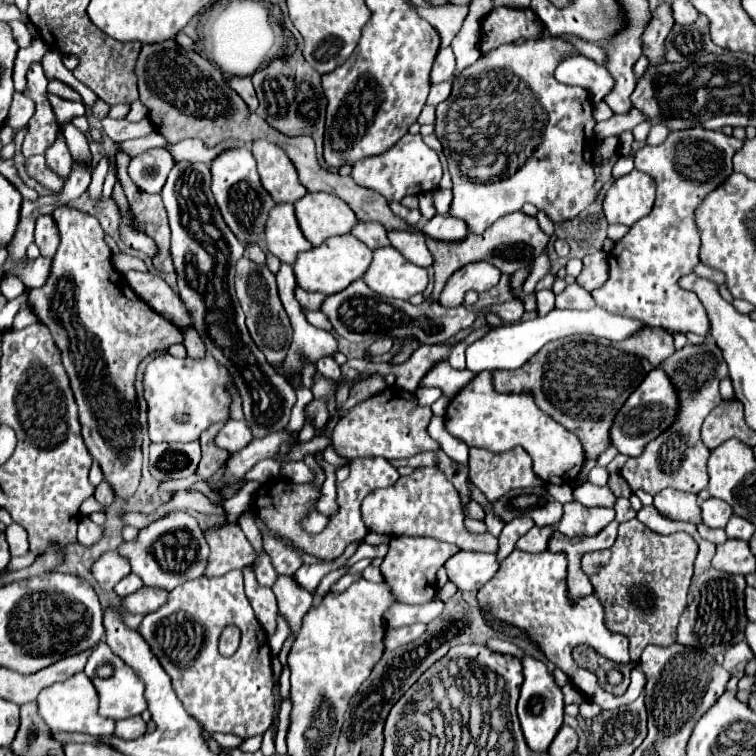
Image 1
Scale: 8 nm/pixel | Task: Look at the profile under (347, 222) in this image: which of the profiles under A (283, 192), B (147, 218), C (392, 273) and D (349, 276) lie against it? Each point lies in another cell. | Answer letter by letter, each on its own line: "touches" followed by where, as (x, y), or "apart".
A: touches (300, 197)
B: apart
C: apart
D: touches (330, 237)

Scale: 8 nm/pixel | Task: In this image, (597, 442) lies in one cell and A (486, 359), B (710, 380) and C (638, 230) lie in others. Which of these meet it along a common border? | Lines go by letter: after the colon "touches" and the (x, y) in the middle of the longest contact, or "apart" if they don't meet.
A: touches (564, 337)
B: touches (666, 357)
C: touches (655, 326)

